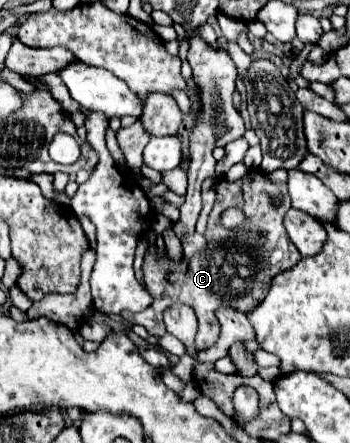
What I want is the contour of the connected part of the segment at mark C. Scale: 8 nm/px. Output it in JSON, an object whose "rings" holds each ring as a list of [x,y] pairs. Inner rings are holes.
{"rings":[[[251,170],[247,172],[245,178],[237,182],[219,180],[215,188],[217,188],[217,202],[211,210],[207,232],[205,232],[209,248],[191,260],[183,258],[183,262],[179,264],[171,264],[167,262],[167,256],[163,256],[161,276],[151,276],[151,278],[163,278],[163,286],[151,288],[151,296],[153,296],[151,306],[137,314],[131,312],[123,314],[123,318],[131,326],[141,324],[149,330],[151,336],[161,338],[167,332],[163,322],[163,312],[177,302],[187,304],[195,310],[199,320],[199,332],[195,340],[199,350],[207,350],[217,342],[219,322],[215,318],[215,310],[219,306],[231,306],[247,314],[253,306],[257,306],[257,302],[261,302],[265,290],[269,290],[269,278],[273,278],[273,274],[279,274],[279,270],[287,270],[295,266],[301,260],[299,250],[293,246],[283,226],[283,216],[291,208],[289,194],[285,194],[285,182],[273,184],[267,180],[267,176],[261,170]],[[277,198],[281,198],[279,206],[273,204],[273,200]],[[231,206],[241,208],[247,216],[247,224],[239,232],[229,232],[219,222],[221,212]],[[243,262],[257,262],[257,268],[253,264],[245,266]]]}

